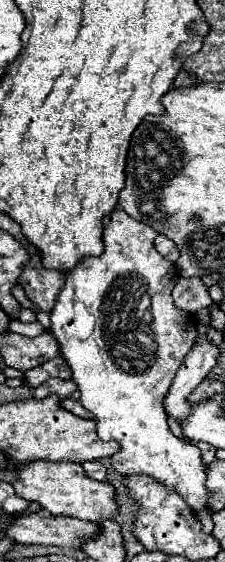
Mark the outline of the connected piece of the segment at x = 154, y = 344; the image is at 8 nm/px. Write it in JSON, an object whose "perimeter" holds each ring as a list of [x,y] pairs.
{"perimeter":[[[114,210],[106,220],[106,228],[104,228],[104,254],[98,256],[98,258],[88,258],[84,262],[80,262],[68,276],[66,276],[66,284],[52,308],[52,334],[56,336],[58,344],[60,344],[60,350],[62,350],[62,356],[64,360],[68,362],[70,370],[72,370],[72,380],[76,382],[78,390],[80,390],[80,404],[90,410],[96,418],[96,424],[98,424],[98,436],[102,440],[110,440],[114,438],[116,442],[120,442],[122,450],[118,454],[112,456],[112,468],[124,476],[130,476],[130,474],[150,474],[154,476],[156,480],[160,480],[162,484],[168,484],[168,488],[174,488],[186,502],[188,506],[198,512],[202,508],[208,508],[206,506],[206,500],[208,500],[208,490],[204,490],[204,470],[206,470],[206,464],[202,462],[202,456],[200,456],[200,450],[186,442],[186,440],[180,440],[176,438],[170,428],[168,428],[168,422],[166,422],[166,412],[164,412],[164,398],[168,394],[168,388],[176,376],[176,370],[180,368],[180,364],[184,362],[186,354],[190,352],[192,344],[194,344],[194,338],[196,338],[196,318],[192,314],[184,314],[182,310],[176,310],[174,302],[172,302],[172,288],[178,280],[178,274],[176,274],[176,266],[172,262],[168,262],[166,258],[162,258],[158,254],[158,250],[154,248],[154,238],[158,236],[150,226],[144,226],[142,222],[136,222],[134,218],[130,218],[128,214],[124,214],[124,210]]]}

